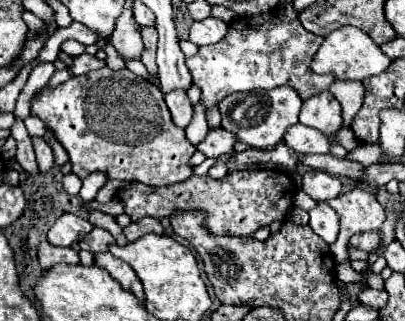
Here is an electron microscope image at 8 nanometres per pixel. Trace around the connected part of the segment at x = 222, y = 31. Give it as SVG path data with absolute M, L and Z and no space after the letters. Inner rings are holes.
M204 19L204 21L194 21L190 27L190 41L198 47L202 45L212 45L216 43L218 37L224 37L228 31L228 25L222 23L222 19Z

